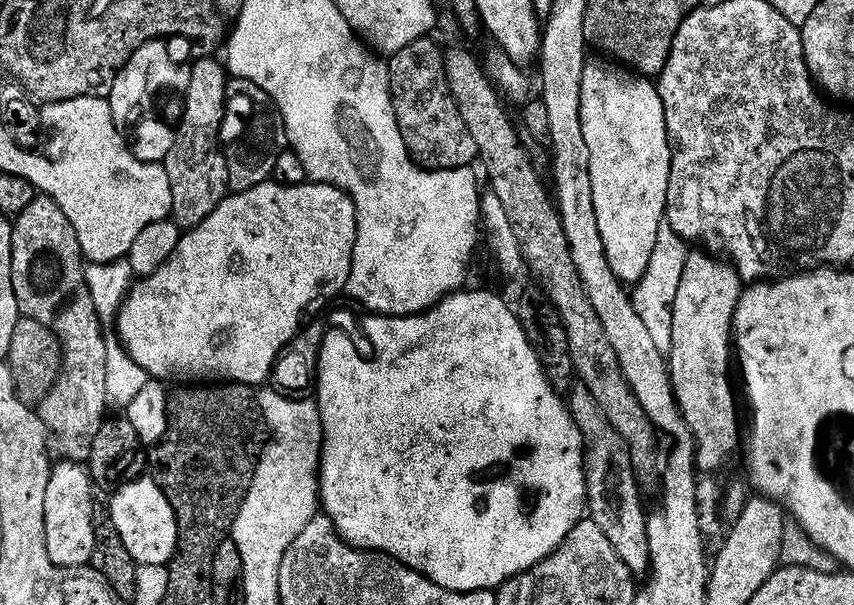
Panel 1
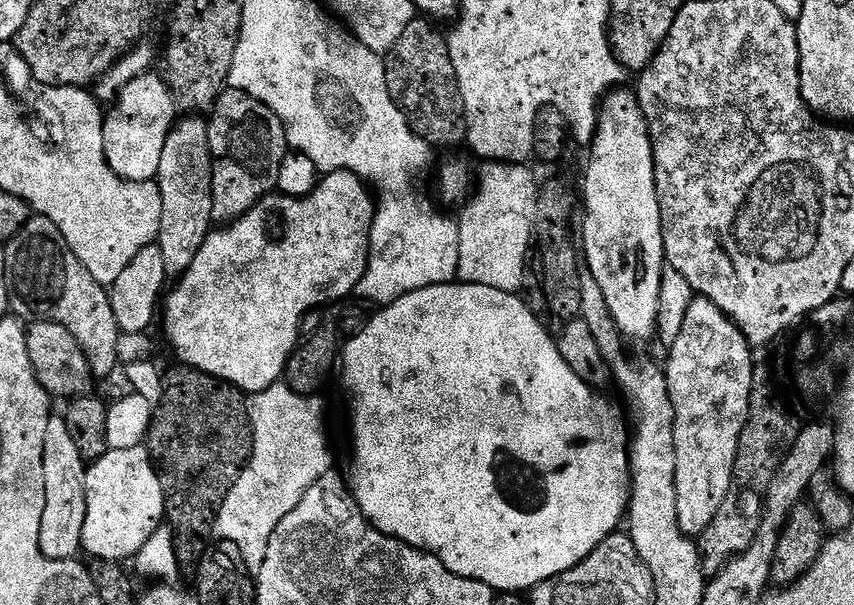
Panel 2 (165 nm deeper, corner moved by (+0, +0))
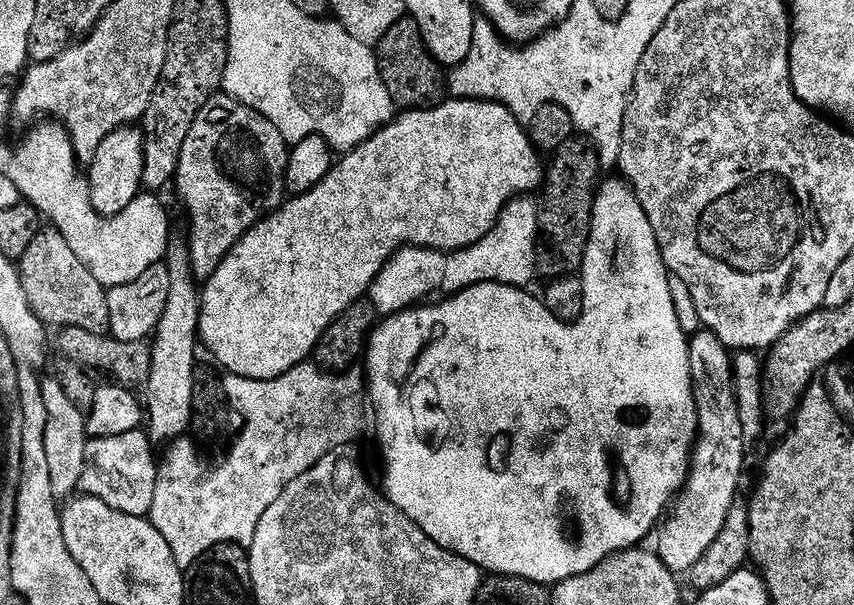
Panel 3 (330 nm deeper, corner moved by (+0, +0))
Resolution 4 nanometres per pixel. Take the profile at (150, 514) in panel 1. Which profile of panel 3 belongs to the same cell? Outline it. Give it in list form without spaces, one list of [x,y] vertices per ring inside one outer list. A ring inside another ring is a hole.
[[[143,431],[127,432],[110,438],[92,438],[83,445],[84,470],[79,487],[87,495],[106,502],[114,510],[131,516],[147,517],[154,500],[157,461],[152,461],[150,440]]]

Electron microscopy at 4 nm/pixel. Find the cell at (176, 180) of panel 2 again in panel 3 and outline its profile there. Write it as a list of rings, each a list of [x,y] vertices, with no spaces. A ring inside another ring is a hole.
[[[173,243],[169,247],[166,263],[170,274],[170,298],[150,344],[152,369],[148,371],[146,385],[146,432],[153,441],[171,442],[183,437],[187,433],[184,431],[188,423],[192,424],[194,420],[194,397],[198,387],[196,346],[202,325],[202,300],[198,292],[196,296],[197,285],[194,283],[187,247],[183,243]]]

